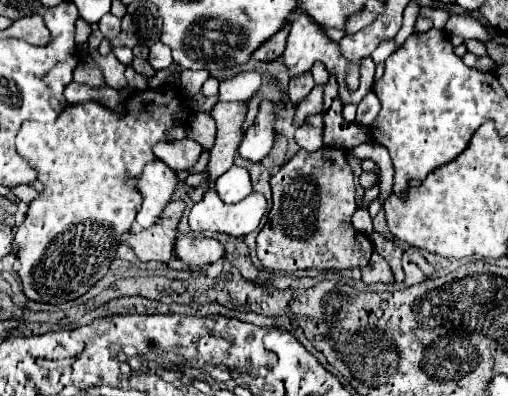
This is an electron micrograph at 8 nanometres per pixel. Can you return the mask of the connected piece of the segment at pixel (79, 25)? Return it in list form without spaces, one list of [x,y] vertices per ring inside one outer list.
[[[78,18],[78,22],[76,22],[76,44],[84,44],[88,40],[90,32],[92,32],[90,24],[86,24],[86,20]]]

